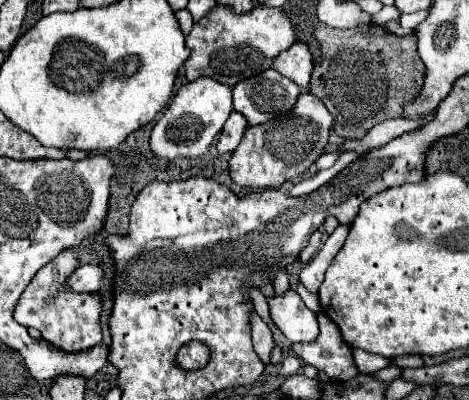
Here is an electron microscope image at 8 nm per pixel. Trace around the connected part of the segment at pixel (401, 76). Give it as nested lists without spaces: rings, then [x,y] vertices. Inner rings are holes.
[[[324,24],[316,26],[316,38],[322,48],[322,62],[312,72],[310,92],[324,100],[326,108],[334,116],[334,132],[342,138],[360,140],[370,130],[370,124],[376,124],[376,108],[378,110],[378,122],[386,118],[400,116],[400,106],[408,104],[420,94],[424,78],[426,78],[426,66],[418,56],[416,50],[416,36],[396,36],[388,32],[382,26],[358,26],[352,30],[336,30],[328,28]]]

